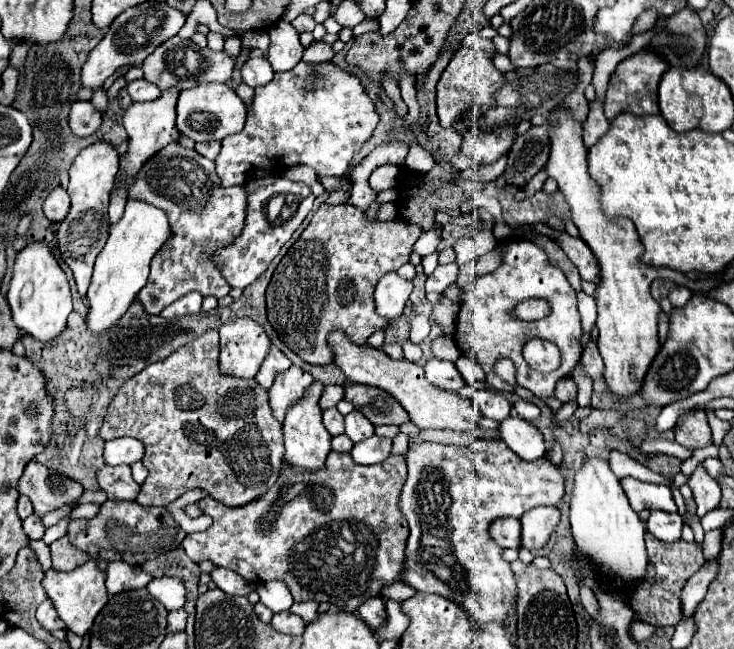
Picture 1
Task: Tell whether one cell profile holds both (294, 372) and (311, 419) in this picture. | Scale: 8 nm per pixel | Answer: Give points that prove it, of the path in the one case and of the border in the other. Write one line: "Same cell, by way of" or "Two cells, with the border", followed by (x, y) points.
Two cells, with the border (283, 422), (286, 411), (304, 395), (305, 388), (308, 388), (309, 384), (312, 384), (315, 380)

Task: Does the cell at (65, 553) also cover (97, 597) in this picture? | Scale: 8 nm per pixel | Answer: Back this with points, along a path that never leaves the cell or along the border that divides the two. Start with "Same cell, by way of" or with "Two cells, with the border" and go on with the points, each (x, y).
Two cells, with the border (51, 568), (56, 571), (73, 571), (76, 567), (82, 566), (84, 565), (84, 563), (87, 563), (89, 560), (92, 559)

